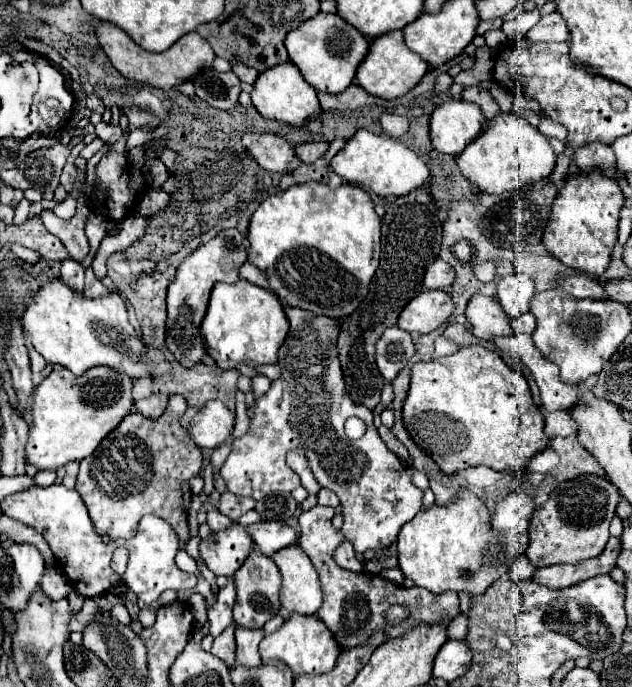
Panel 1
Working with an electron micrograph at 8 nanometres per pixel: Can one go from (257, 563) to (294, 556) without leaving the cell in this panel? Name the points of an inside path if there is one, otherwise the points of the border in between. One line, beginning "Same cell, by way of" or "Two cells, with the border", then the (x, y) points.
Two cells, with the border (272, 557), (273, 561), (277, 564), (277, 567), (279, 568), (282, 579), (281, 588), (279, 591), (279, 614)

